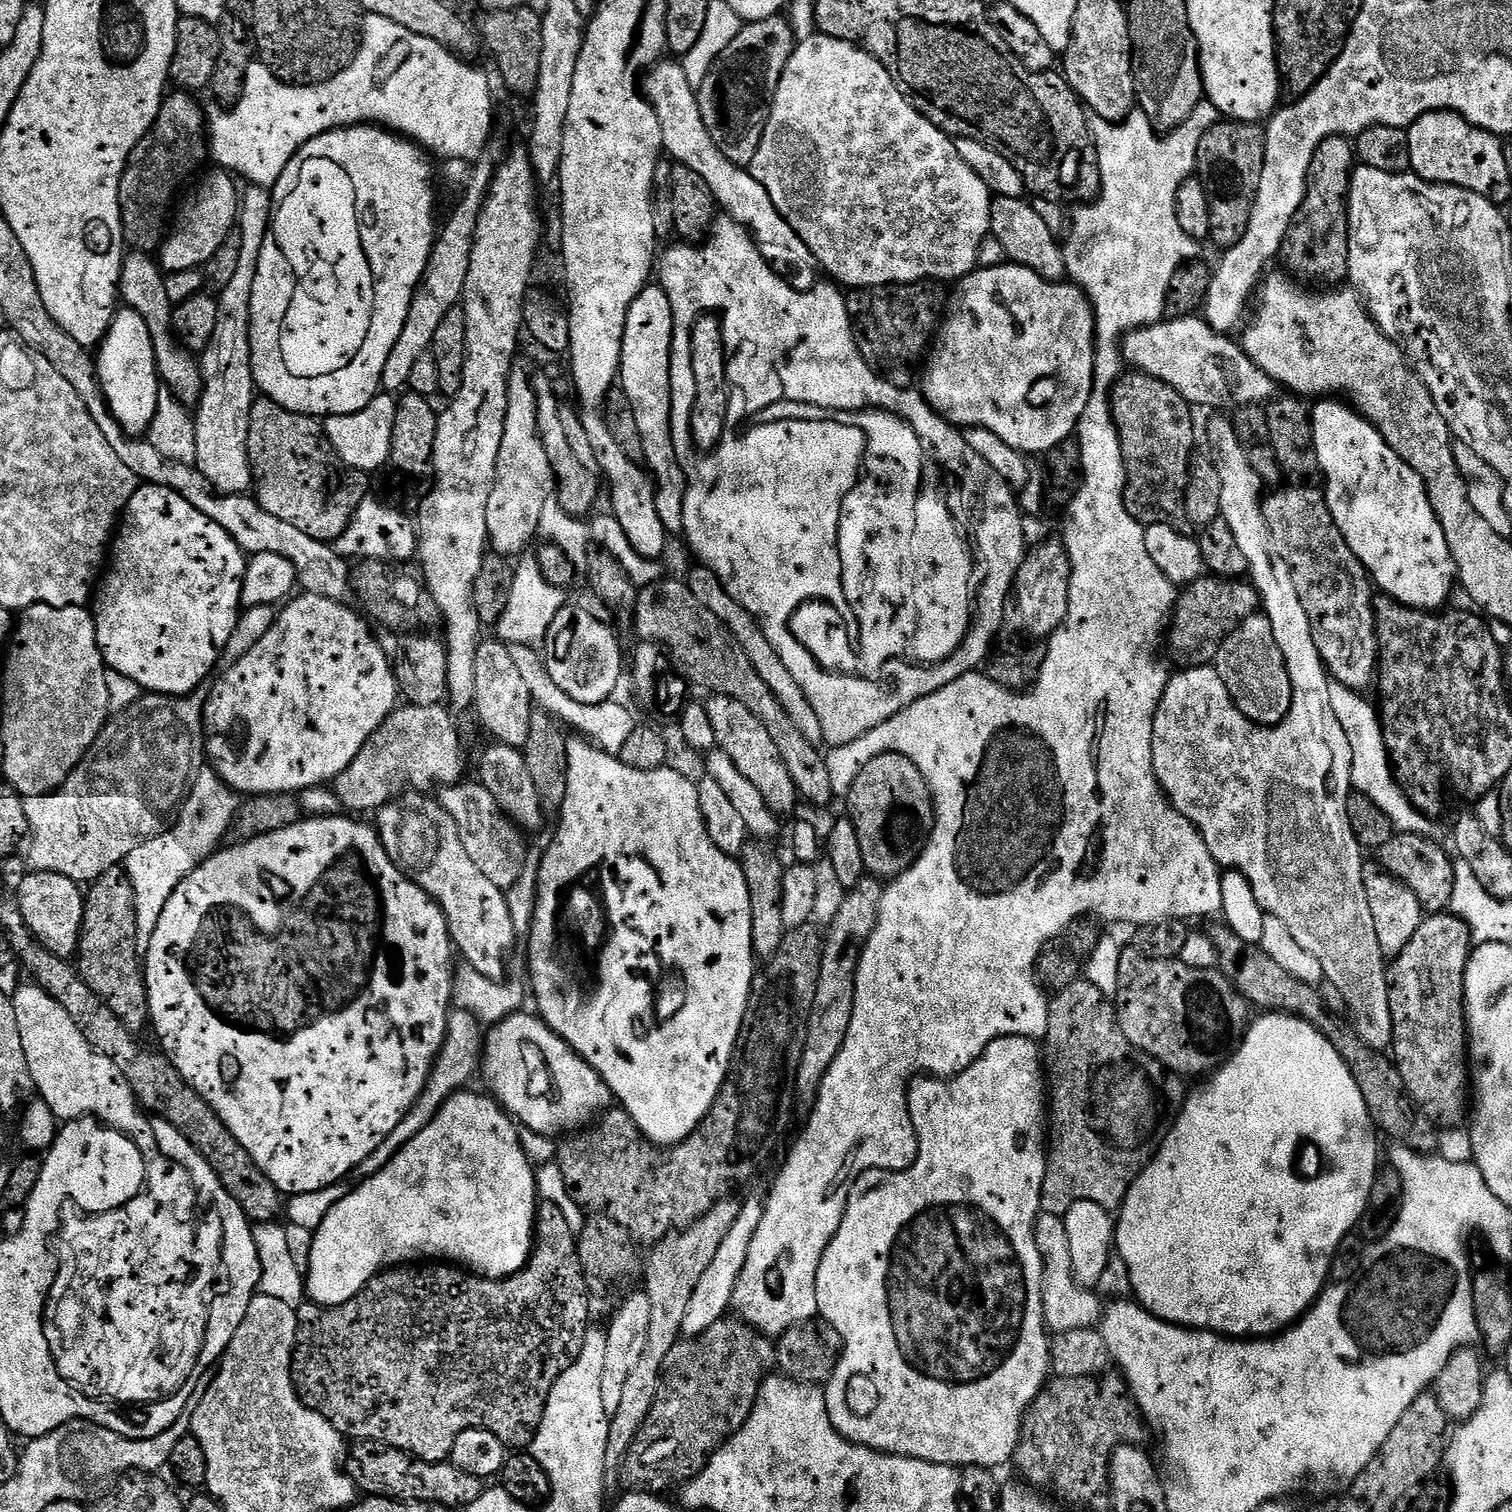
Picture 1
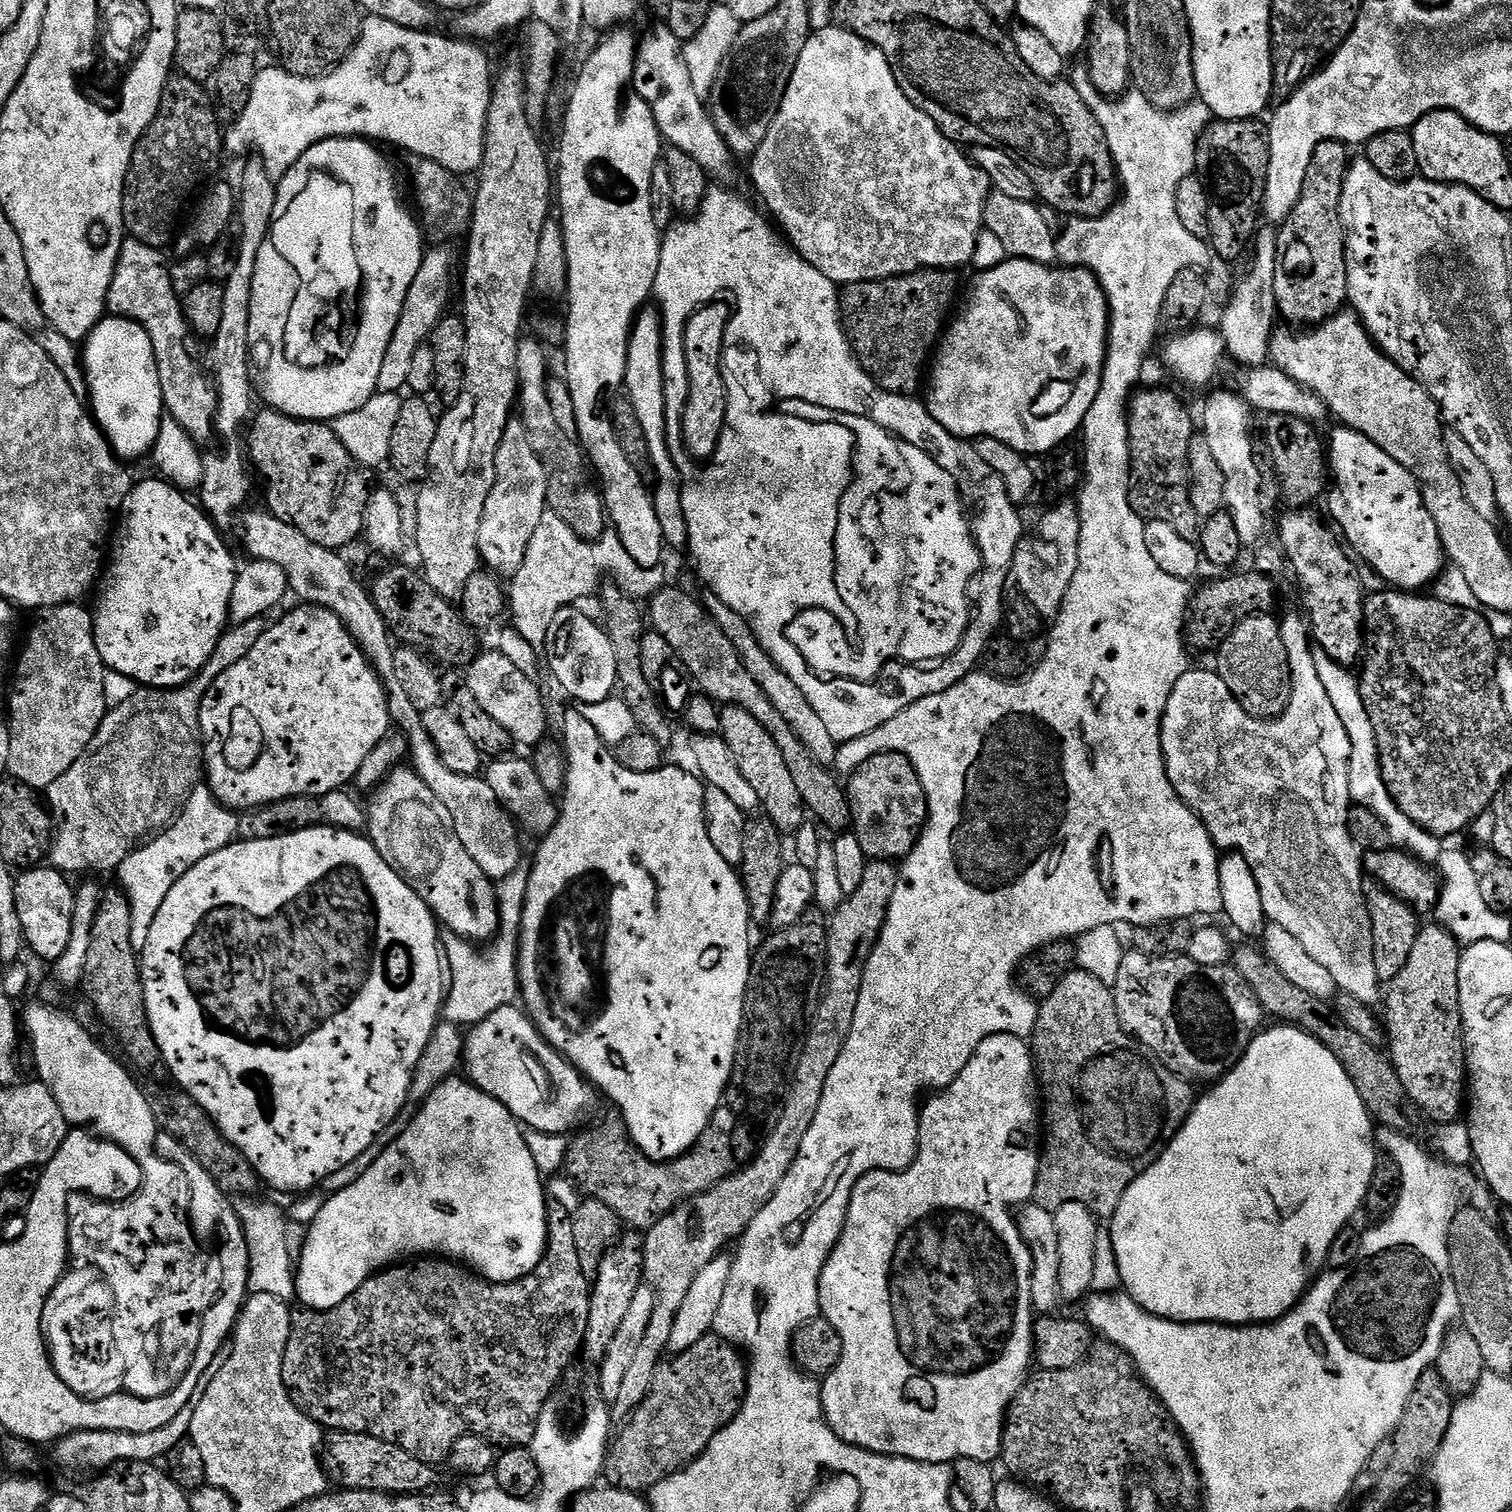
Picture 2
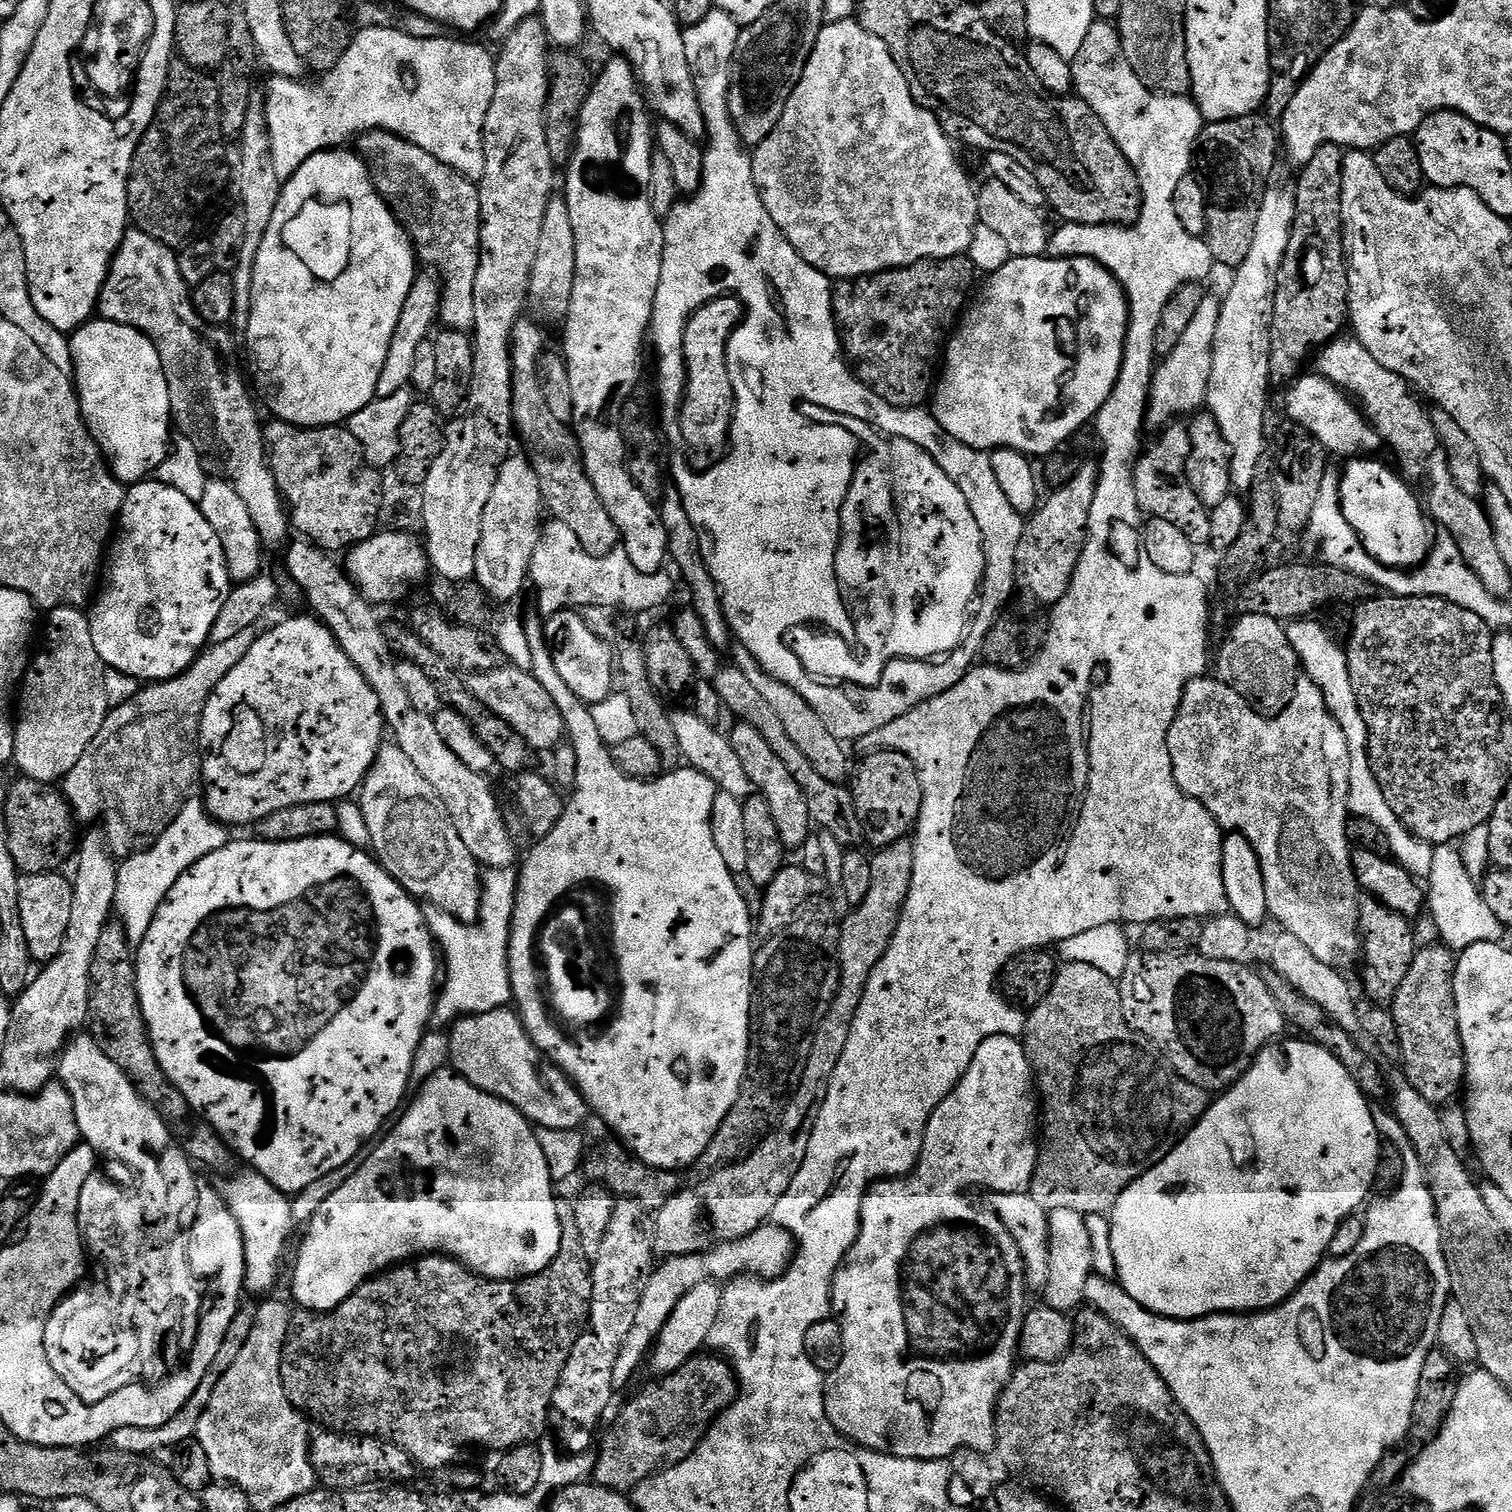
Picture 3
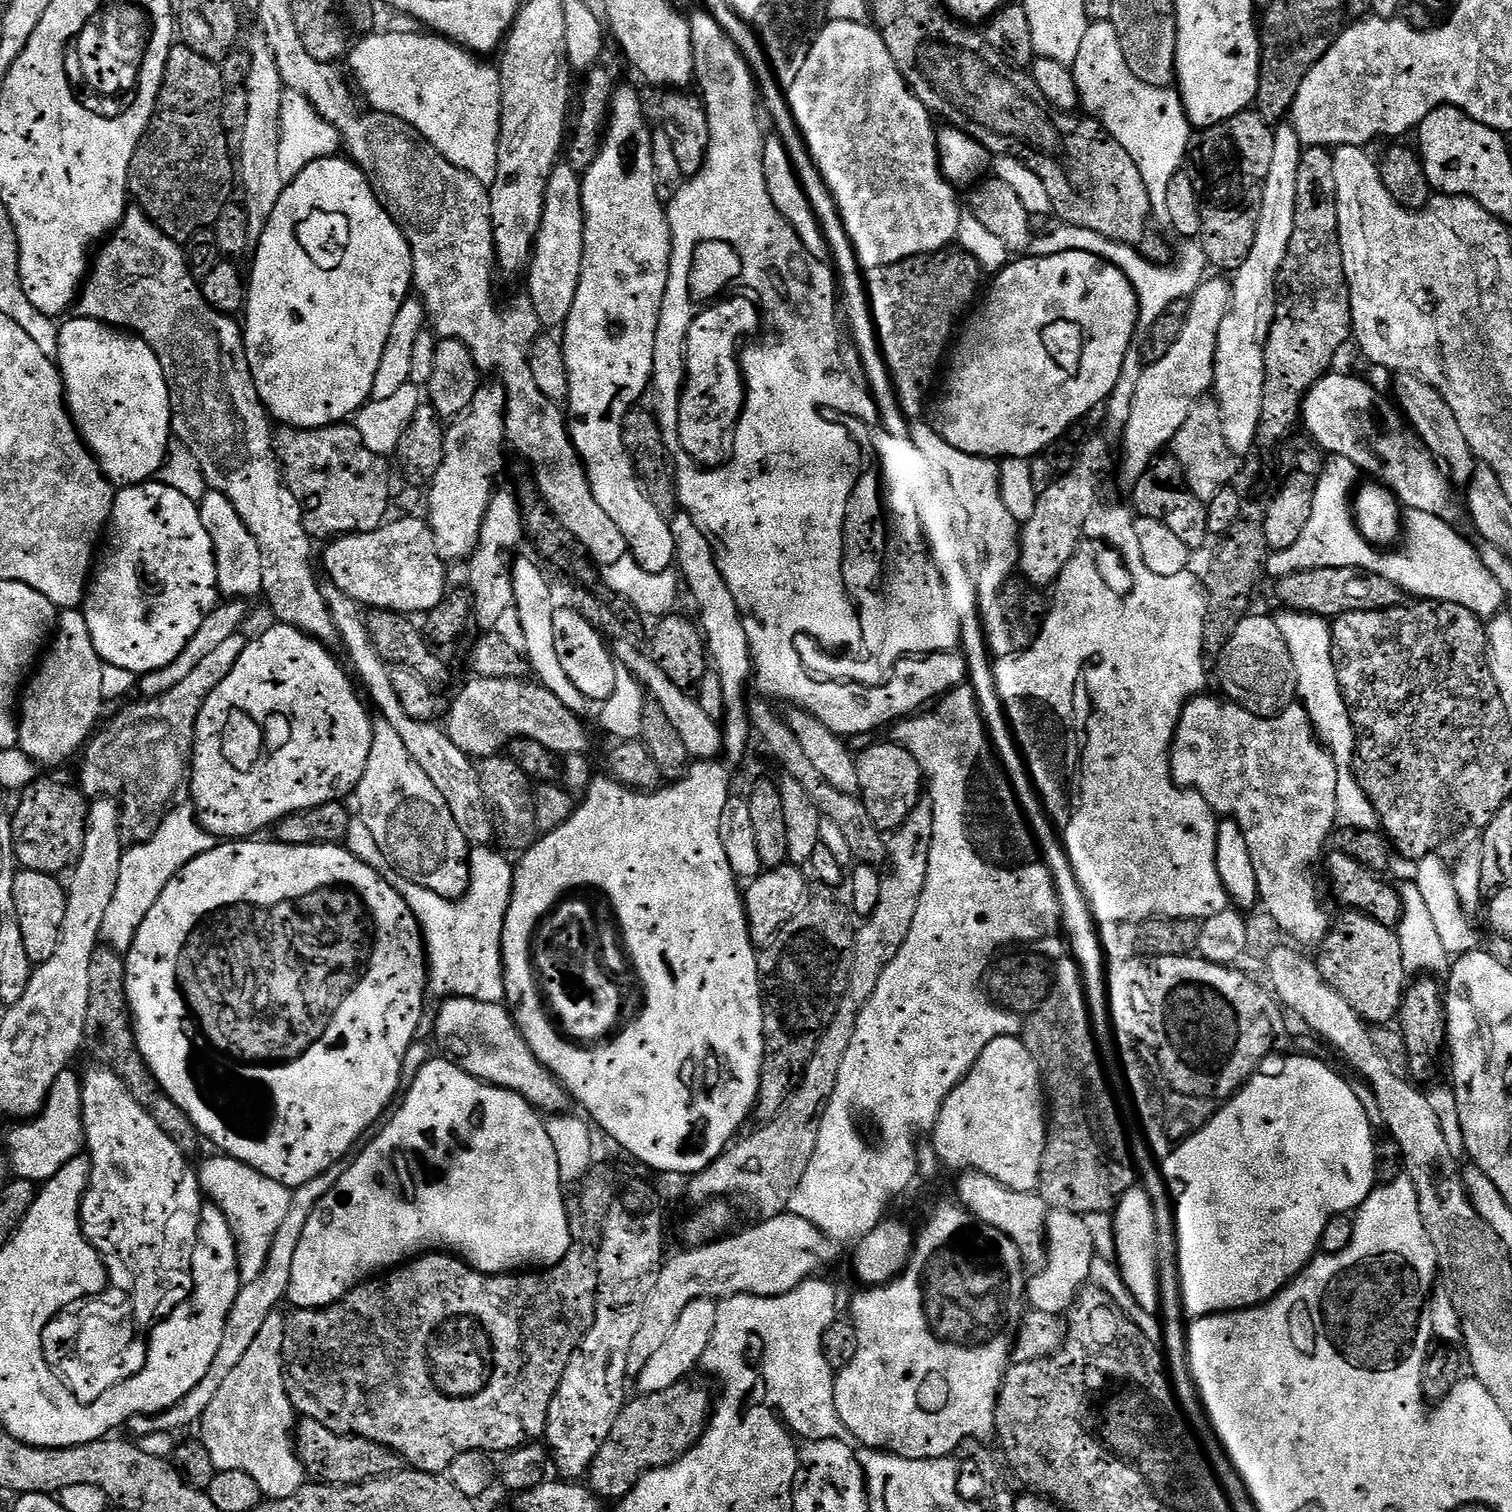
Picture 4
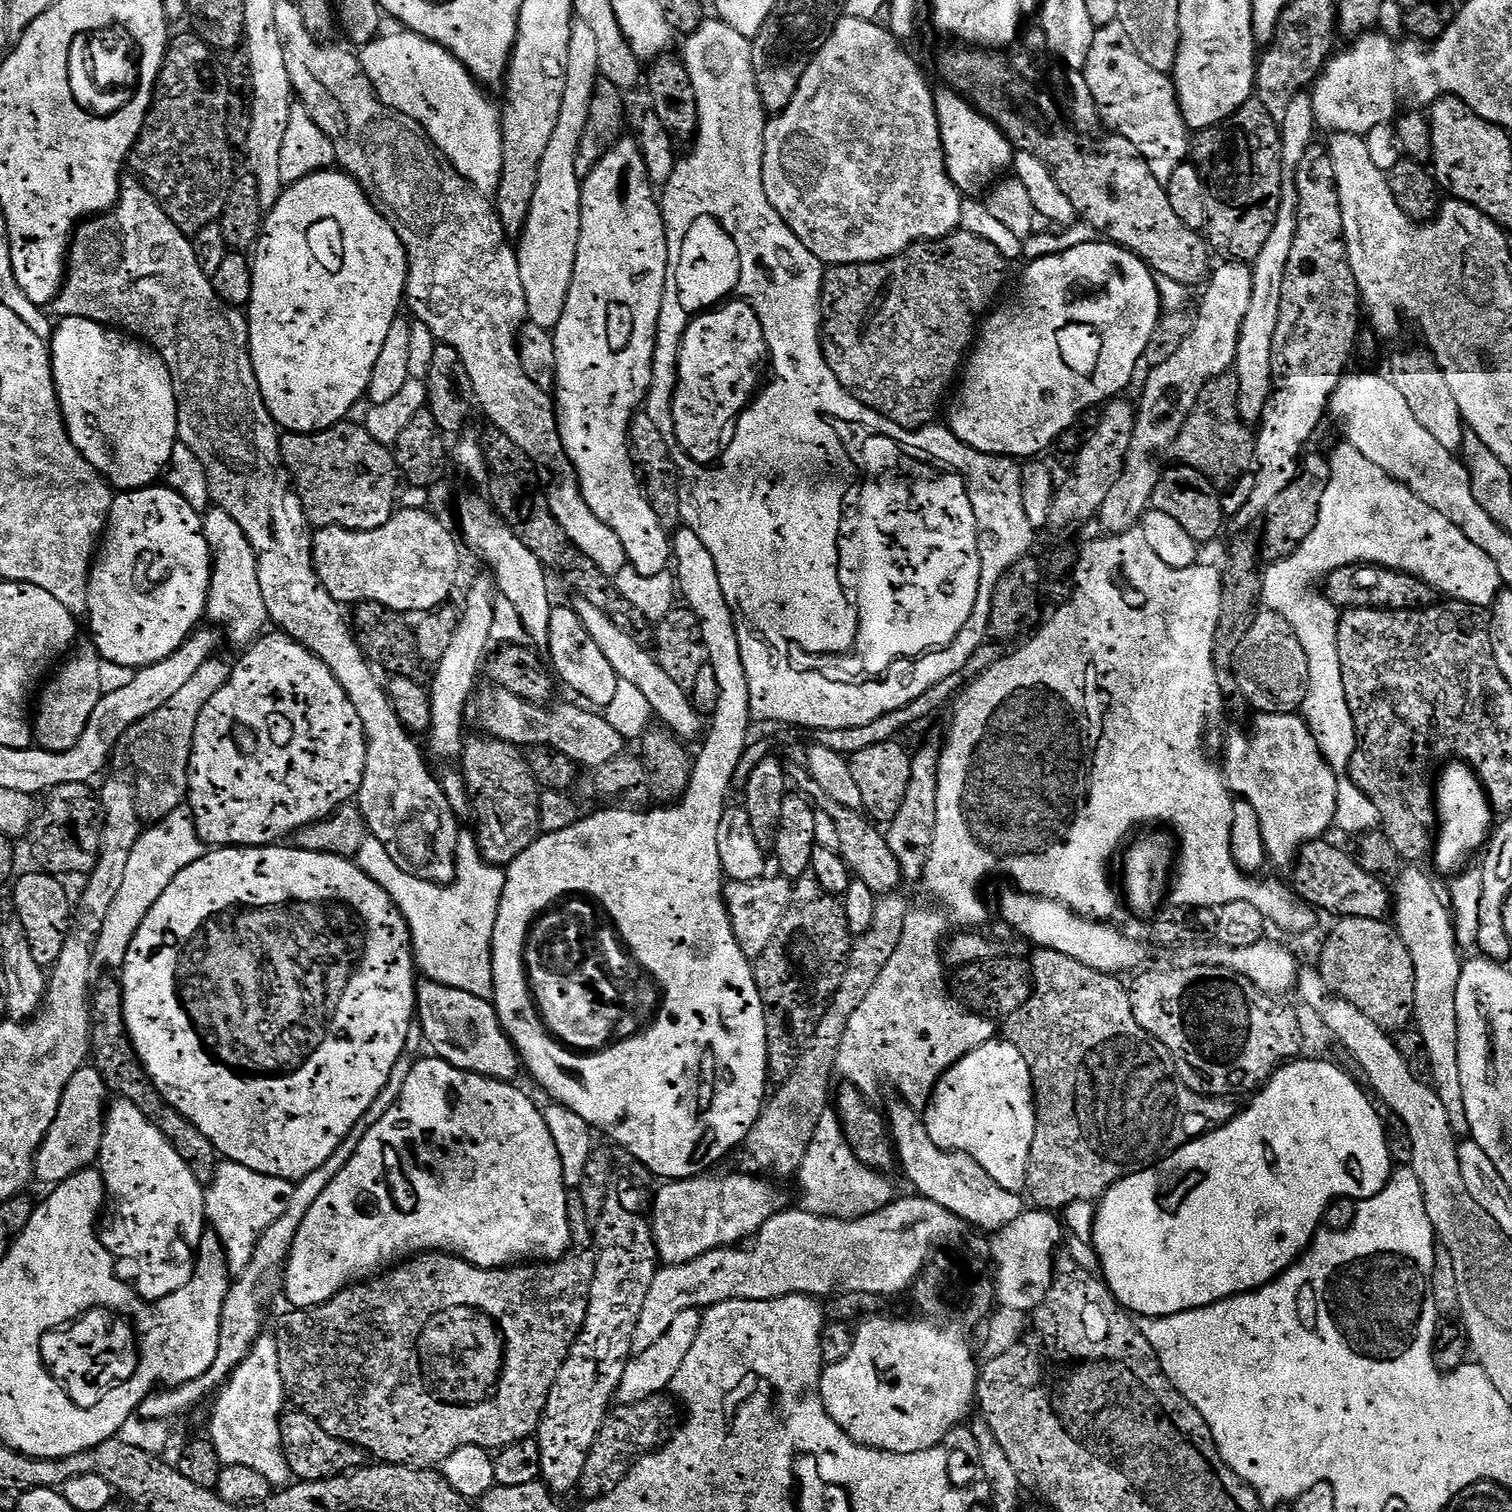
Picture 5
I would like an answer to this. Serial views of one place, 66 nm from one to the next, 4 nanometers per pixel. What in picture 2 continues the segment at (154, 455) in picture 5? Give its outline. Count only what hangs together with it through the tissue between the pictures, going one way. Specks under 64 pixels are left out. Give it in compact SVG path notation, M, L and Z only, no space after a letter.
M105 315L82 344L84 377L88 380L90 412L121 461L140 460L156 444L161 422L166 419L162 382L154 358L150 334L138 322Z

